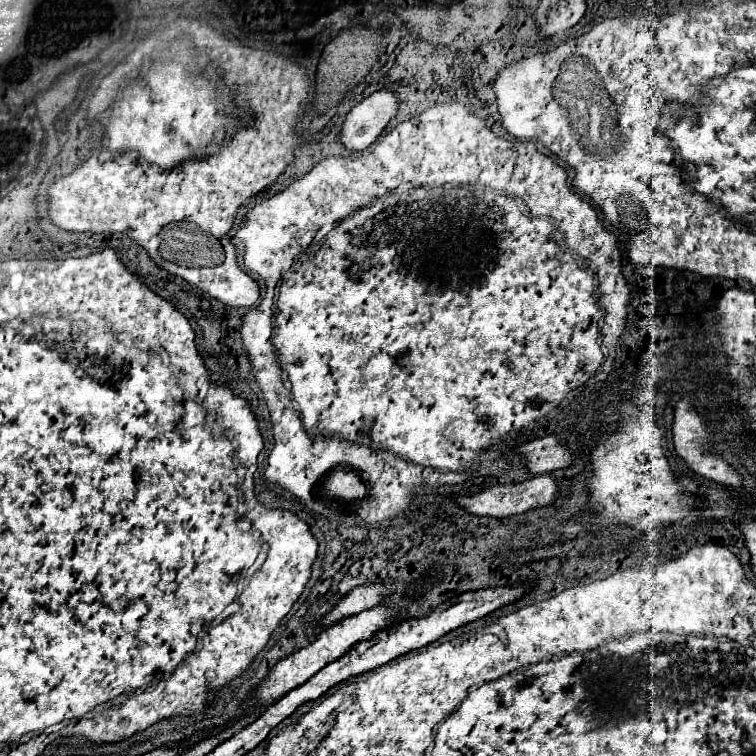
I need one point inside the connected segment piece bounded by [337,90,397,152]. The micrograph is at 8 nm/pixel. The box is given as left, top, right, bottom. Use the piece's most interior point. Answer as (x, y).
(367, 120)

